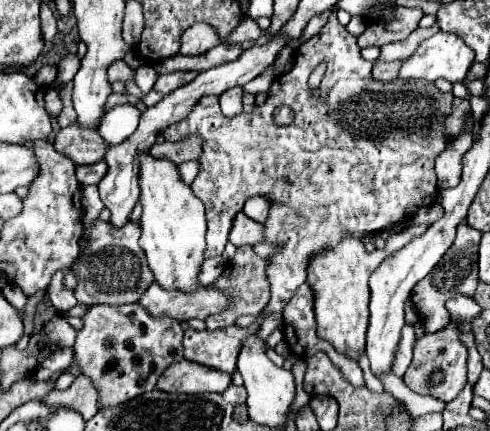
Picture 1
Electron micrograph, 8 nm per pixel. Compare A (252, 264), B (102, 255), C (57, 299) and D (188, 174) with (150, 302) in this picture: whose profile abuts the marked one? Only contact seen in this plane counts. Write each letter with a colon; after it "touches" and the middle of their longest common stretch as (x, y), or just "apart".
A: touches (226, 298)
B: touches (144, 291)
C: apart
D: apart

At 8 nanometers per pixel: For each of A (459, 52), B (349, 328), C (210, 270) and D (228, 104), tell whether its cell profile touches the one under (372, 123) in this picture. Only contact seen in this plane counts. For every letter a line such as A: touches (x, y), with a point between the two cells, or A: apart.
A: touches (416, 80)
B: touches (328, 248)
C: touches (212, 256)
D: touches (223, 113)

